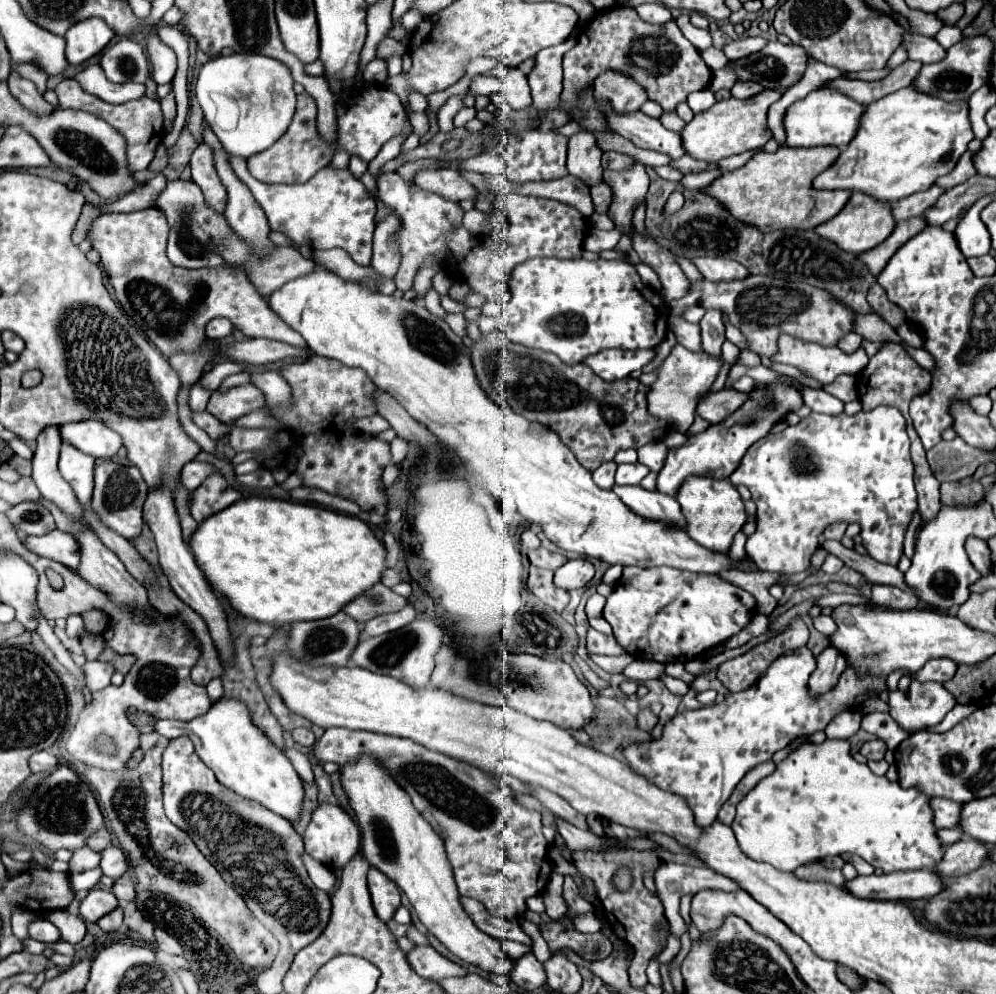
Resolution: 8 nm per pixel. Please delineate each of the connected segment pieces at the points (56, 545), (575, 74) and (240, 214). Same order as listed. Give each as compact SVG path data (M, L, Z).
M55 529L41 537L27 537L23 543L35 555L63 563L69 569L77 569L77 565L79 565L77 541L71 533L63 533L63 531Z
M621 5L597 11L579 33L575 47L565 53L561 101L569 109L579 109L583 87L607 69L615 69L633 77L633 81L639 81L639 85L645 87L647 97L657 101L663 111L675 111L689 93L705 89L711 81L711 69L705 65L699 49L683 37L673 19L665 25L651 25L641 21L635 9Z
M205 121L201 123L201 129L203 129L203 143L207 143L211 149L213 149L213 159L215 159L215 169L217 169L217 175L221 179L221 183L225 185L227 189L227 195L229 195L229 201L227 201L227 207L225 207L225 217L229 221L229 225L233 227L233 231L237 235L241 235L245 241L249 241L251 245L255 245L255 251L257 253L269 253L269 249L273 249L273 243L269 241L269 223L267 223L267 217L261 209L261 205L257 205L255 197L249 193L249 187L239 181L239 177L233 173L229 161L227 161L227 153L221 149L221 143L217 141L217 137L213 137L213 131L209 129L209 125L205 125Z

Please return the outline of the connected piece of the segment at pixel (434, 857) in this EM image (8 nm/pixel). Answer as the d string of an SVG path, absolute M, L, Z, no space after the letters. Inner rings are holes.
M363 755L355 765L341 767L341 783L363 829L363 853L367 861L405 891L421 923L459 959L497 975L509 975L513 961L503 953L501 941L481 933L469 921L465 909L461 909L461 897L441 837L413 809L409 795L401 787L397 789L397 783L383 765L371 755Z

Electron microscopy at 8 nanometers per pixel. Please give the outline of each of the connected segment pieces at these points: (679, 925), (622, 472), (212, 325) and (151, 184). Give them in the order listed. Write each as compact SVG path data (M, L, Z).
M671 861L661 863L657 879L659 879L659 899L665 907L665 917L671 925L669 933L675 935L677 939L681 939L681 935L687 931L687 925L679 915L679 899L683 895L699 893L701 889L723 889L723 891L737 889L737 883L733 883L723 875L717 875L707 867L689 867Z
M633 463L633 465L619 465L617 475L615 475L615 483L617 485L639 485L641 479L649 473L649 467L641 465L641 463Z
M223 317L211 319L205 327L205 333L209 339L223 339L223 337L231 335L231 331L233 331L233 323L229 319L223 319Z
M157 173L151 181L143 183L139 189L135 189L133 193L127 193L125 197L119 197L113 203L107 205L99 205L99 209L103 213L123 213L123 211L139 211L145 207L153 207L157 195L163 191L167 179L163 173Z

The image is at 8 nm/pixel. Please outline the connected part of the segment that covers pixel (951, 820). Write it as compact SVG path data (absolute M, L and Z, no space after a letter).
M935 797L931 801L931 807L935 811L935 825L939 829L943 827L957 827L959 825L959 813L961 813L961 805L955 803L955 801L949 801L949 799L941 799L941 797Z

